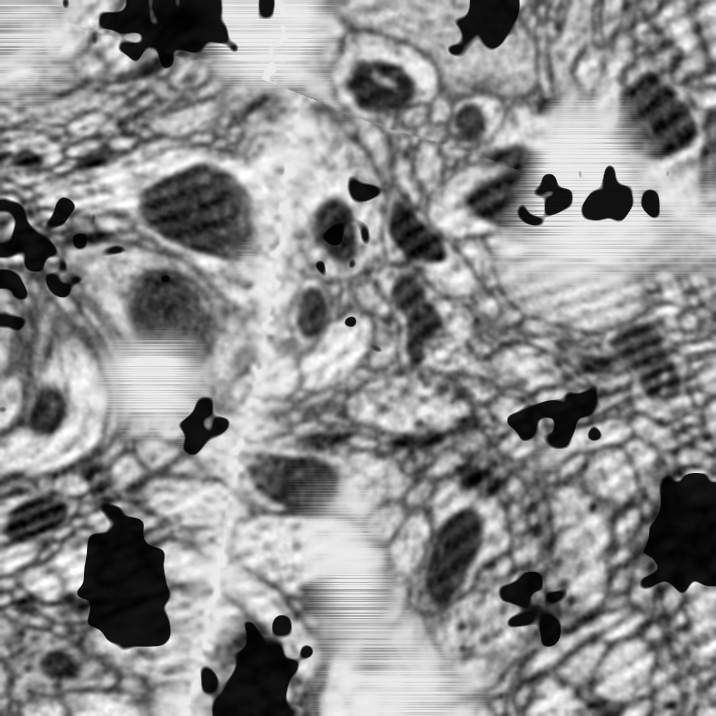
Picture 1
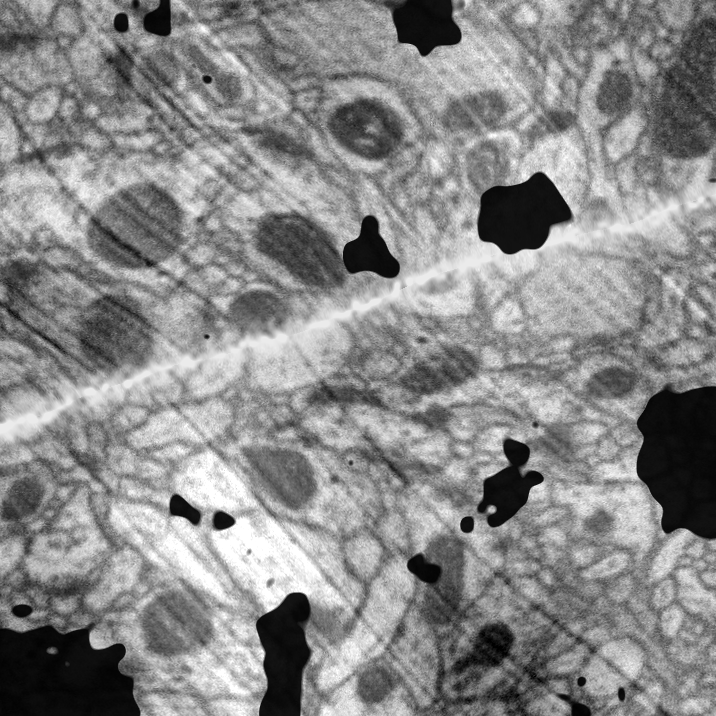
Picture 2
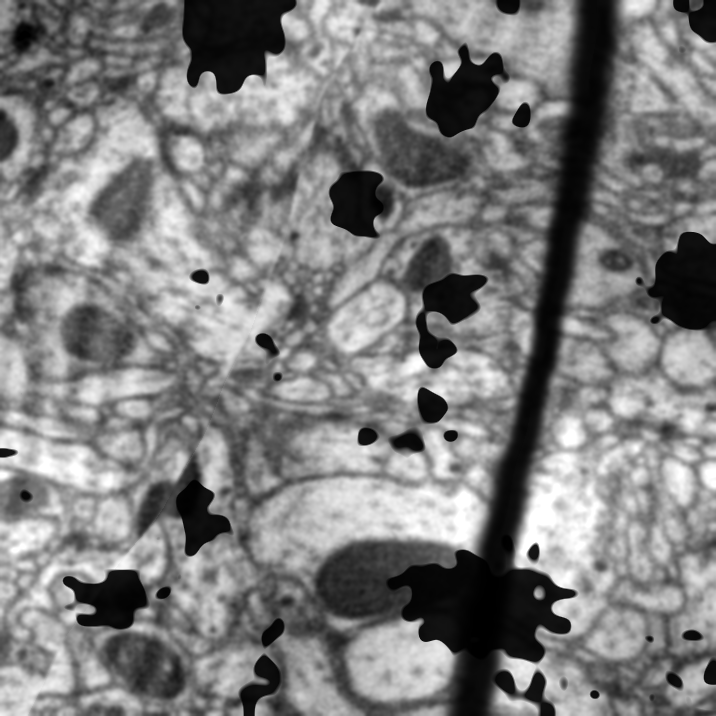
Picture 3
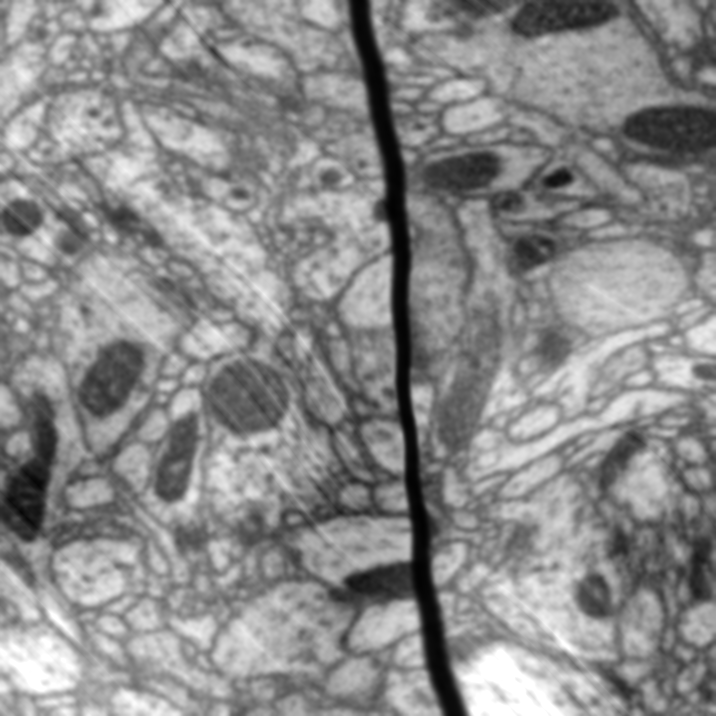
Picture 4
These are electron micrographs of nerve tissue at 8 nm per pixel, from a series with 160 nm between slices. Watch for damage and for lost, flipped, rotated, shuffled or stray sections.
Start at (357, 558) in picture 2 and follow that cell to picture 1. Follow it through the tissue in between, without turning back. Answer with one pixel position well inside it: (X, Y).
(382, 526)

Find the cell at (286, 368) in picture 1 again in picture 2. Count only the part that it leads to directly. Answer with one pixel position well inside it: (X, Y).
(215, 377)

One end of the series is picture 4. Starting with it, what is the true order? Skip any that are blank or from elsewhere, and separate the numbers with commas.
4, 3, 1, 2

